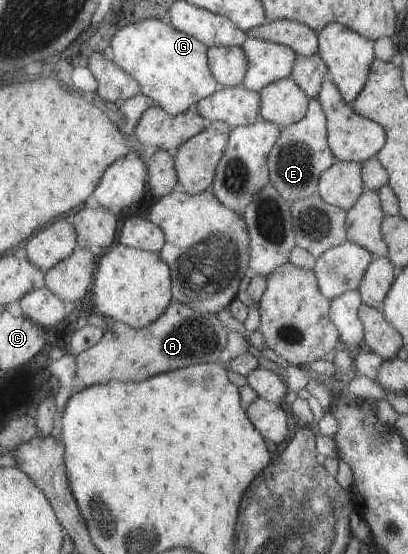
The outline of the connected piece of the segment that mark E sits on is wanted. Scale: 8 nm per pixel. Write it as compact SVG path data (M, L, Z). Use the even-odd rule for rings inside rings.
M310 98L304 117L294 124L280 128L278 138L267 155L269 183L274 185L274 188L278 191L278 195L280 195L284 201L292 203L298 199L304 199L304 197L308 197L308 195L312 195L312 193L317 193L318 177L320 177L320 173L322 173L324 169L328 169L328 167L336 161L327 145L327 130L324 113L318 101L315 98Z

